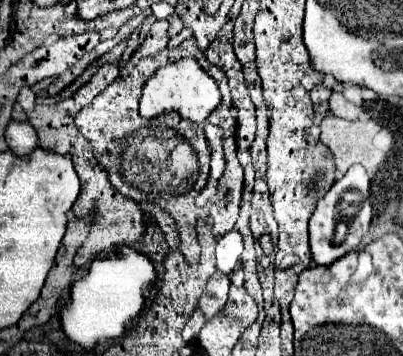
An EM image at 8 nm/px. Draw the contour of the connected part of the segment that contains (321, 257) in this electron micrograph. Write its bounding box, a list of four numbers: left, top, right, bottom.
[310,166,372,266]

